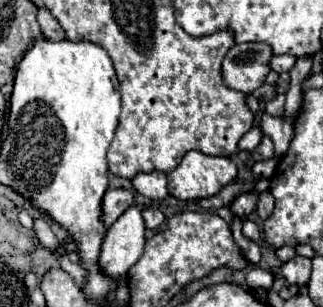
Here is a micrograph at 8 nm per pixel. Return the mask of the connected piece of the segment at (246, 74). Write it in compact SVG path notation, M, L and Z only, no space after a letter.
M260 42L234 44L222 62L222 82L224 86L238 90L242 94L252 94L264 84L270 72L268 60L272 58L272 48Z

